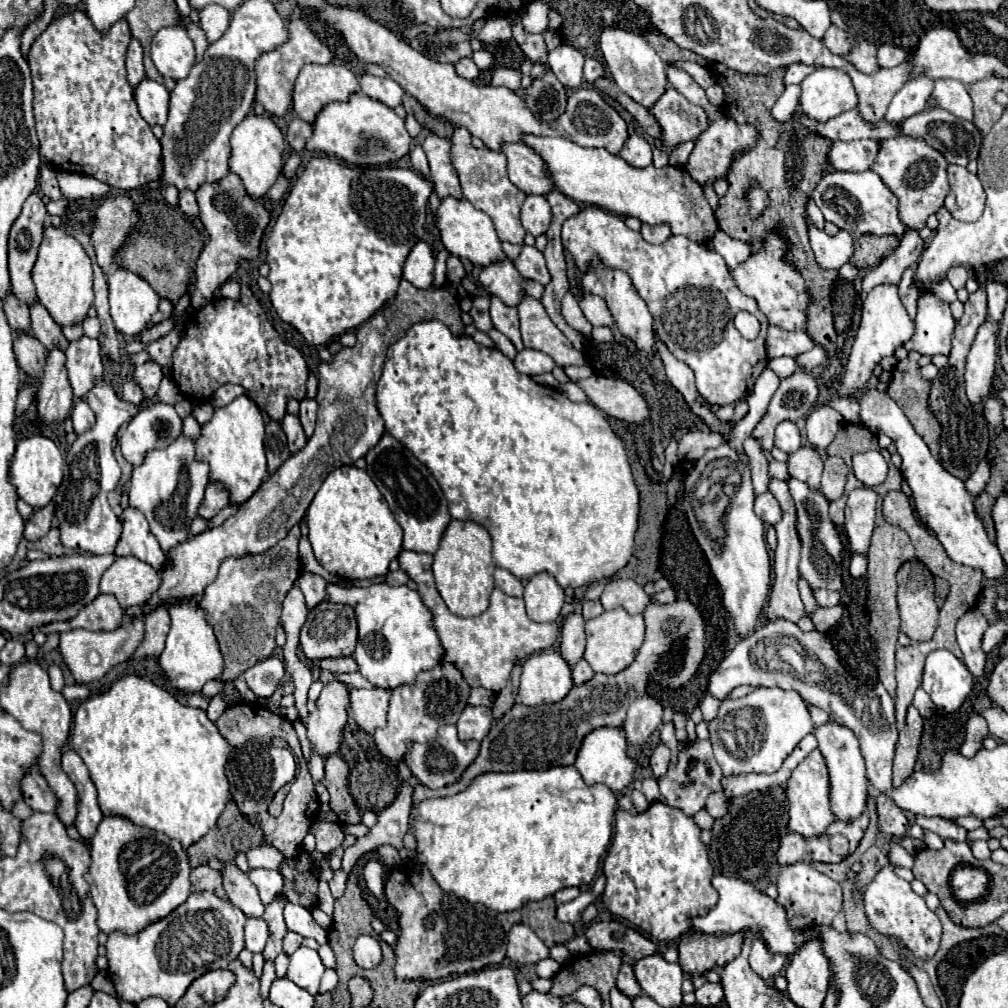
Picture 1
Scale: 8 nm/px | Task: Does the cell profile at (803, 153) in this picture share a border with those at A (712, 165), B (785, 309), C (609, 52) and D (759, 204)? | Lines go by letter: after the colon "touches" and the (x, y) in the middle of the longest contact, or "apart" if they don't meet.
A: touches (742, 149)
B: touches (795, 267)
C: touches (653, 48)
D: touches (747, 202)

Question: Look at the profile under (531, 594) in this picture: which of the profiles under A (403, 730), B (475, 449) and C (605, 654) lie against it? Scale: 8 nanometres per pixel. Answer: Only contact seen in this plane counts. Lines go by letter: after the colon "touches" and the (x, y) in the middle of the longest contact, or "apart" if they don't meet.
A: apart
B: touches (551, 575)
C: apart

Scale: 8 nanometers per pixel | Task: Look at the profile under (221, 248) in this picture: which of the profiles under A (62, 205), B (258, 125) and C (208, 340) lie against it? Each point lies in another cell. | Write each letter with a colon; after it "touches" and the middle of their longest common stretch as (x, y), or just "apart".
A: apart
B: touches (245, 187)
C: touches (205, 304)

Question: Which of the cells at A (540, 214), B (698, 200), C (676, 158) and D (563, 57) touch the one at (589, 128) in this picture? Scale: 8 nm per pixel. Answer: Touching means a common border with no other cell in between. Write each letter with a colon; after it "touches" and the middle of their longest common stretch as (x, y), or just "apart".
A: apart
B: touches (566, 138)
C: apart
D: touches (576, 88)

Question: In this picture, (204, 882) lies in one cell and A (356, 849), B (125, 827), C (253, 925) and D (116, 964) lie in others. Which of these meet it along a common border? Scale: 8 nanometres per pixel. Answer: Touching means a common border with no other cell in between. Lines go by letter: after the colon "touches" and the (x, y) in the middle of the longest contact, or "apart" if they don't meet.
A: apart
B: touches (190, 880)
C: apart
D: touches (210, 891)

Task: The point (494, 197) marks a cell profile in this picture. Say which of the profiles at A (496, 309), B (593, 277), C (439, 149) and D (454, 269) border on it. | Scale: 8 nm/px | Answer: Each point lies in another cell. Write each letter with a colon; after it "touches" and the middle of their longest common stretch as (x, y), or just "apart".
A: apart
B: apart
C: touches (454, 169)
D: apart

